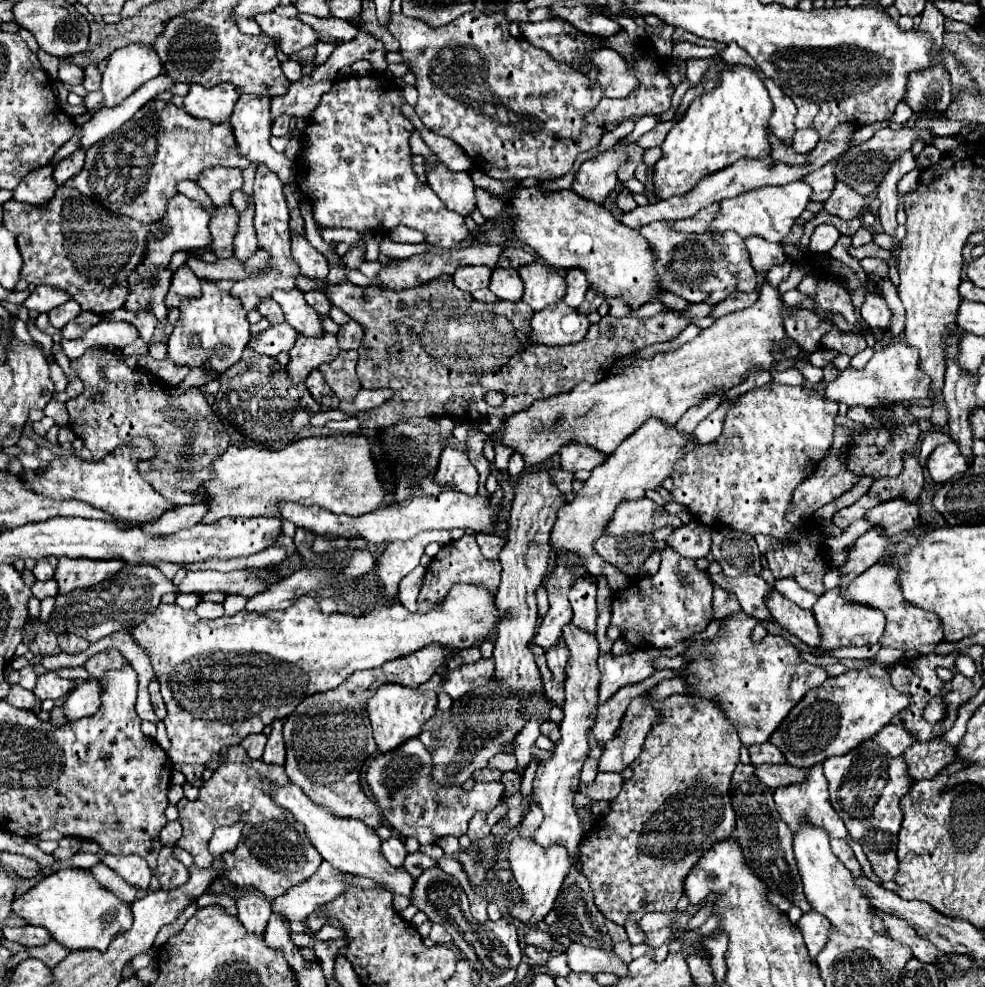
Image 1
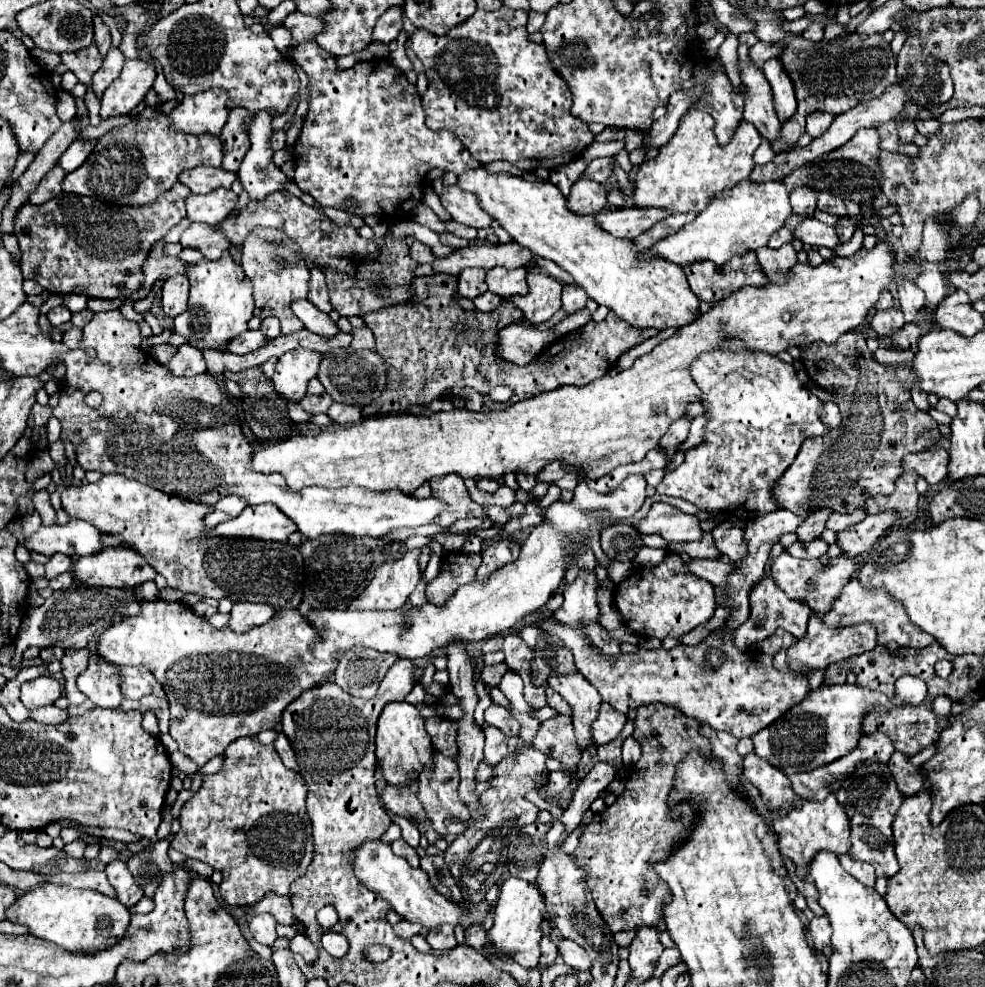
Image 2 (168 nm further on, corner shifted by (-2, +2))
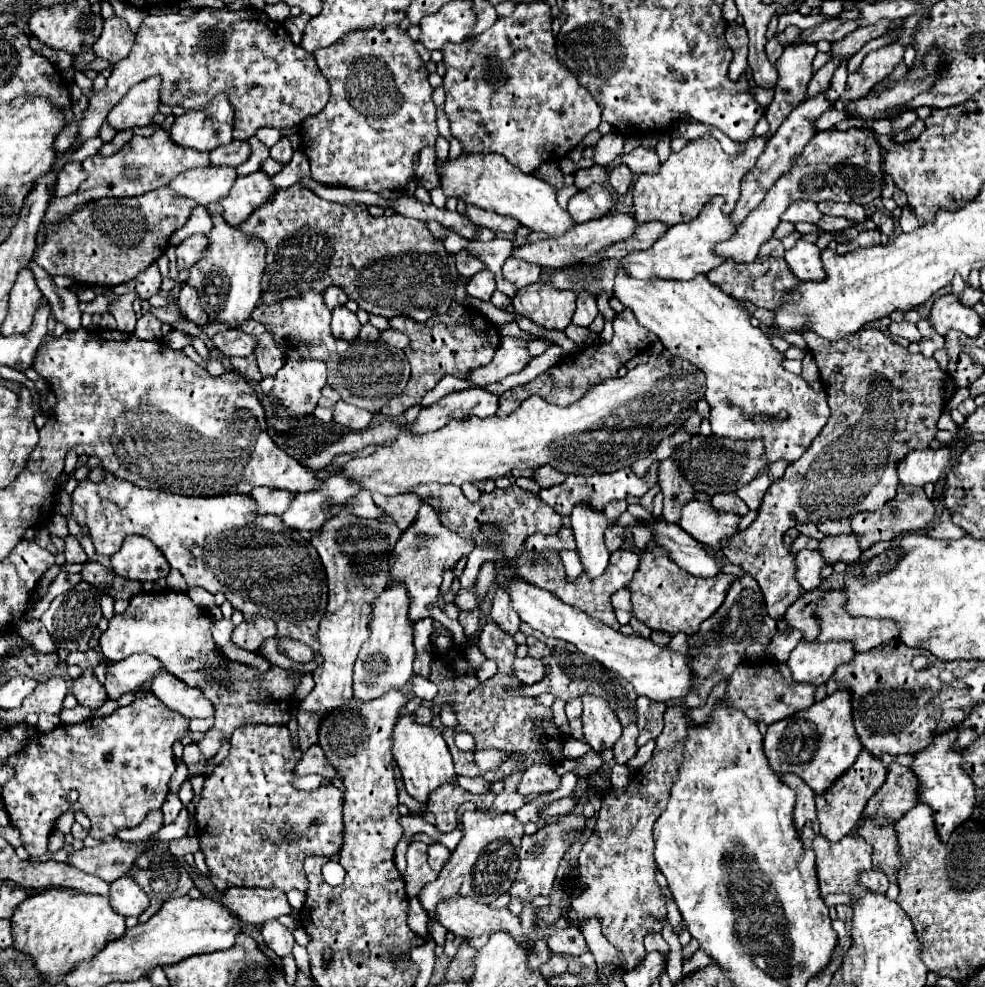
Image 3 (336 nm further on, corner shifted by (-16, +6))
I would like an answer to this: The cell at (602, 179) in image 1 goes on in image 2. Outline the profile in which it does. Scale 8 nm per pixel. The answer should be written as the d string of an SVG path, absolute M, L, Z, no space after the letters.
M578 179L572 185L572 191L568 195L568 209L572 213L578 213L578 215L598 215L604 207L606 207L606 191L600 189L600 183L594 183L594 181L588 181L588 179Z

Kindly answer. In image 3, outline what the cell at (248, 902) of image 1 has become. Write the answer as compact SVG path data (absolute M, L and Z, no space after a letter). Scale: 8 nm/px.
M276 919L272 921L266 921L262 925L262 937L264 937L264 943L278 955L278 957L286 957L292 953L292 947L294 947L294 937L292 933Z

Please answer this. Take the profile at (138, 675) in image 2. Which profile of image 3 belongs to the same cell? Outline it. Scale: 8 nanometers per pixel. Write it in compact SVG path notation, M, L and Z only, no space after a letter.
M158 673L152 683L150 691L172 711L184 717L212 717L212 703L202 695L200 689L192 689L184 685L180 679L172 677L170 673Z

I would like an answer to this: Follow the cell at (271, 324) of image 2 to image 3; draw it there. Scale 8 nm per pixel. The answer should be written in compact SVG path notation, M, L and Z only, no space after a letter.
M262 333L258 336L258 347L254 351L256 355L256 361L258 361L258 367L260 373L266 377L266 375L276 375L278 369L284 365L284 355L280 351L278 345L274 345L274 337L270 337L270 333Z

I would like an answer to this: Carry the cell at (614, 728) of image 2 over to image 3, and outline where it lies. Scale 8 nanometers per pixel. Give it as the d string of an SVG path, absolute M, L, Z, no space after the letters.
M634 723L626 725L622 729L622 737L614 743L614 759L618 763L626 763L636 755L636 737L638 737L638 727Z

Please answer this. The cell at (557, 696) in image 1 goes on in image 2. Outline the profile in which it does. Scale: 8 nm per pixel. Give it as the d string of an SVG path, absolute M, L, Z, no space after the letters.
M550 687L546 689L546 697L548 697L548 705L552 707L552 709L556 709L558 713L564 713L564 715L570 715L570 705L562 699L562 695L558 695L558 693L554 693Z

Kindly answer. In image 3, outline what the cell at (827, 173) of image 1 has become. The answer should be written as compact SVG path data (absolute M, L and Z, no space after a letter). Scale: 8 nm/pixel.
M794 201L782 215L782 221L790 221L790 223L798 223L798 221L806 221L806 223L816 223L822 217L818 203L816 201Z

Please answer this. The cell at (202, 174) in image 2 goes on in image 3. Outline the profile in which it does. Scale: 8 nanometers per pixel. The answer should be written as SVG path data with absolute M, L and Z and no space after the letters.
M208 165L180 173L170 187L182 197L194 199L198 205L210 205L228 195L236 177L238 173L232 167Z

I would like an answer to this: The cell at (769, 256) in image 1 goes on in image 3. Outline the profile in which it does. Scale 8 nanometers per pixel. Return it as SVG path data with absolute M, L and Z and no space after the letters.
M798 239L796 245L784 253L784 259L800 281L818 281L824 277L820 249L814 243Z

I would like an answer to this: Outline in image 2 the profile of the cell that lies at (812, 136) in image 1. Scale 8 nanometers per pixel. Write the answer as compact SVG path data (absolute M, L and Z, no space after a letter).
M812 113L806 119L806 133L810 137L820 137L830 127L832 121L834 121L834 115L830 115L830 113Z

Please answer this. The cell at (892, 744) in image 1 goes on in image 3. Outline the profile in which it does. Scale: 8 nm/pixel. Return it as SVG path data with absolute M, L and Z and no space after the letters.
M864 749L860 753L860 757L856 759L856 763L852 765L852 769L844 771L832 783L832 787L828 787L824 793L816 795L820 833L824 837L828 837L830 841L838 841L840 837L848 835L852 831L852 827L856 825L856 821L860 819L860 815L862 815L868 799L872 797L872 793L876 793L884 785L886 775L888 775L888 767L876 755L872 755L868 749Z

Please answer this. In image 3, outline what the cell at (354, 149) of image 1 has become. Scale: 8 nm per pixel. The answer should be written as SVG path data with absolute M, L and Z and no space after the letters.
M388 25L388 33L380 33L378 29L354 33L328 49L318 49L314 57L330 83L330 101L316 117L308 117L308 121L300 125L312 179L328 187L366 189L374 193L406 189L412 181L416 153L428 145L434 147L438 139L436 105L432 101L434 89L428 83L428 71L414 49L414 41L402 35L398 25Z

